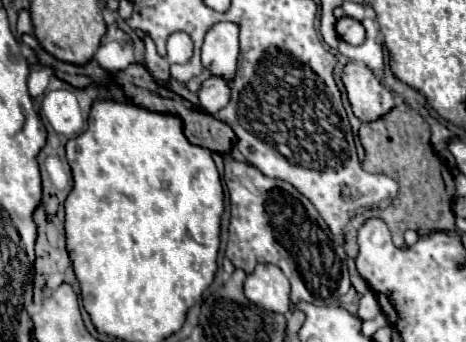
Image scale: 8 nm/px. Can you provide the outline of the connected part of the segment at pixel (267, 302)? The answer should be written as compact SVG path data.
M259 264L245 280L245 296L257 306L287 314L291 310L289 280L275 264Z

